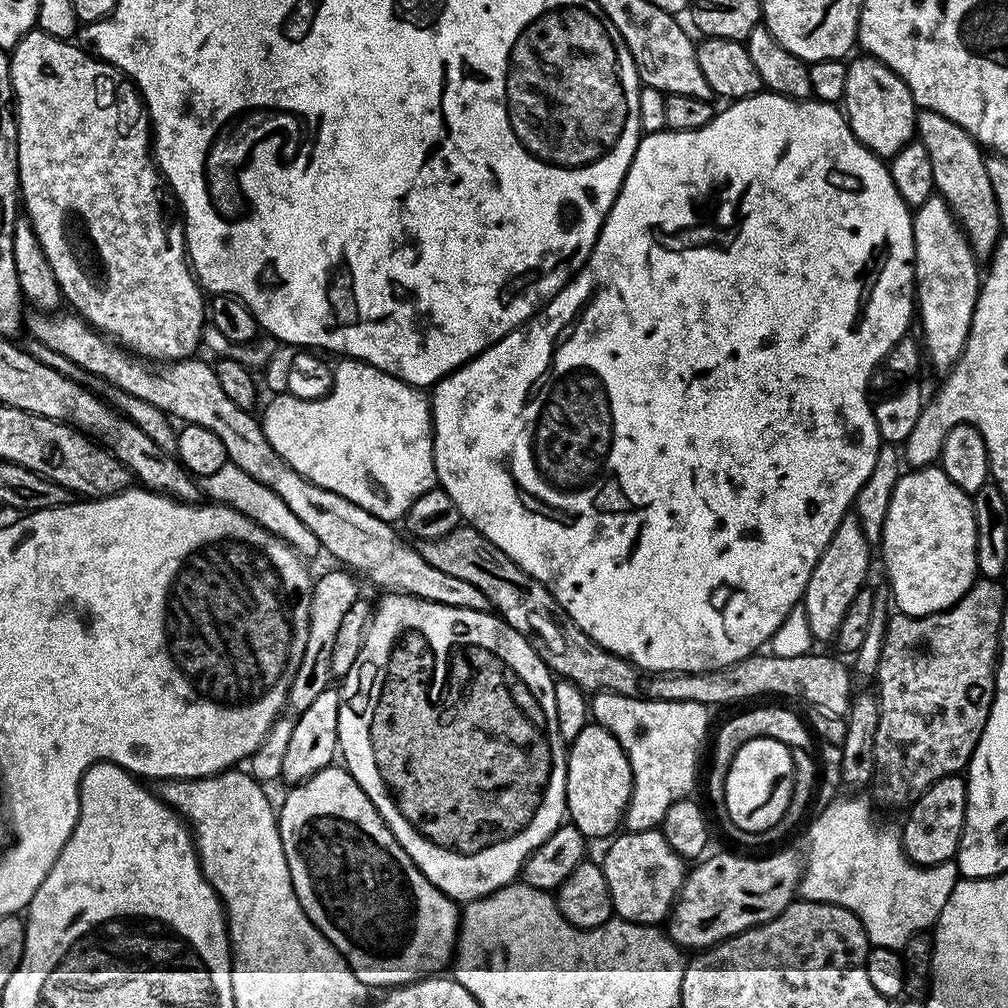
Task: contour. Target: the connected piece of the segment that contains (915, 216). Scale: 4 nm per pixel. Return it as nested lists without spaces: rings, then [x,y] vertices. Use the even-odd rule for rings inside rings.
[[[933,194],[929,200],[922,202],[912,212],[912,233],[914,234],[914,262],[916,263],[916,279],[914,281],[914,304],[918,309],[918,324],[924,331],[922,348],[926,360],[936,368],[947,370],[953,368],[957,358],[963,354],[966,338],[970,334],[970,326],[976,309],[976,299],[982,283],[982,268],[979,268],[978,257],[973,252],[967,234],[961,228],[956,215],[950,206],[938,194]]]

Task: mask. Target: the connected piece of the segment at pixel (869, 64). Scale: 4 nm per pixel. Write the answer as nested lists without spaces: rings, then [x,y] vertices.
[[[860,54],[856,61],[851,61],[848,64],[846,94],[842,101],[842,108],[848,117],[848,125],[852,128],[854,135],[875,156],[890,158],[898,150],[902,150],[902,146],[906,146],[909,140],[916,136],[916,113],[918,109],[912,97],[912,92],[906,86],[906,82],[902,82],[902,78],[898,78],[898,74],[894,74],[894,70],[890,70],[881,60],[876,60],[873,56]]]

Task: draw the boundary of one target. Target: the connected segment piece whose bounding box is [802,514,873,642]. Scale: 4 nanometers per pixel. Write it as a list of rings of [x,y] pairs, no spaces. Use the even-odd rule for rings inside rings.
[[[854,514],[844,516],[842,522],[838,522],[838,530],[834,530],[834,538],[830,538],[826,550],[822,550],[802,597],[813,641],[835,641],[836,633],[846,618],[846,610],[850,610],[850,602],[854,602],[861,588],[865,587],[867,580],[864,579],[868,576],[872,552],[866,542],[866,534],[862,534],[859,518]]]

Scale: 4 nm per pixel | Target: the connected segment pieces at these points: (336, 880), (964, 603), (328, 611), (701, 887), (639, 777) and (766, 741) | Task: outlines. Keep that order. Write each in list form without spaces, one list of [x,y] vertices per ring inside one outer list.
[[[323,768],[310,779],[291,785],[287,791],[284,805],[278,808],[278,819],[294,894],[298,894],[298,902],[310,922],[338,949],[350,970],[354,970],[369,990],[400,988],[443,973],[444,967],[454,960],[461,917],[457,901],[438,890],[418,870],[347,768]]]
[[[987,578],[977,579],[972,589],[966,593],[958,603],[953,604],[944,612],[935,612],[929,616],[906,616],[892,614],[888,617],[888,628],[885,630],[885,641],[882,642],[881,660],[878,662],[877,672],[874,677],[874,692],[879,697],[880,717],[874,750],[876,751],[876,771],[878,775],[874,780],[876,796],[884,804],[892,808],[907,809],[915,804],[916,799],[938,778],[960,774],[968,767],[968,761],[972,759],[976,743],[980,741],[982,730],[988,721],[988,715],[992,709],[992,699],[996,697],[996,665],[1000,650],[1000,627],[1002,618],[1006,615],[1004,608],[1004,588],[1000,580]]]
[[[339,571],[317,575],[312,585],[306,650],[288,691],[287,707],[293,708],[293,713],[296,714],[306,710],[306,706],[310,706],[310,702],[314,702],[314,698],[318,698],[318,694],[322,694],[322,690],[326,690],[334,680],[330,666],[330,654],[334,654],[334,638],[338,634],[338,626],[342,626],[346,610],[350,610],[350,606],[354,606],[354,602],[358,599],[357,577],[351,571]]]
[[[792,850],[758,859],[734,854],[710,856],[687,873],[680,895],[669,913],[667,935],[684,950],[712,947],[748,928],[773,920],[793,903],[799,889],[803,863],[801,855]]]
[[[598,692],[590,700],[590,716],[601,724],[622,746],[632,771],[632,797],[624,811],[623,827],[629,832],[651,832],[663,822],[664,815],[676,802],[685,799],[696,784],[696,759],[700,756],[700,743],[708,732],[708,712],[698,702],[654,702],[626,698],[613,692]]]
[[[754,738],[736,751],[724,783],[724,812],[735,828],[762,832],[781,823],[792,802],[794,752],[774,738]]]

